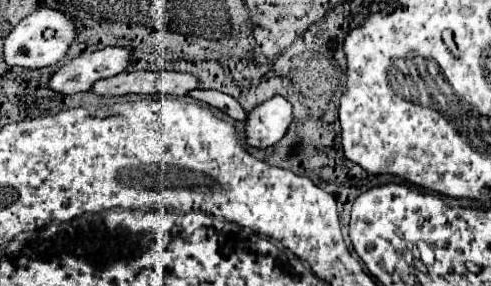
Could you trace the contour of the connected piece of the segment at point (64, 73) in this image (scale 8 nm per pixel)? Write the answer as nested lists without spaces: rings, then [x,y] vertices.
[[[118,46],[102,48],[92,54],[78,56],[68,64],[64,64],[62,68],[58,68],[50,76],[48,88],[58,94],[88,92],[96,80],[126,72],[128,62],[130,62],[130,50]]]

